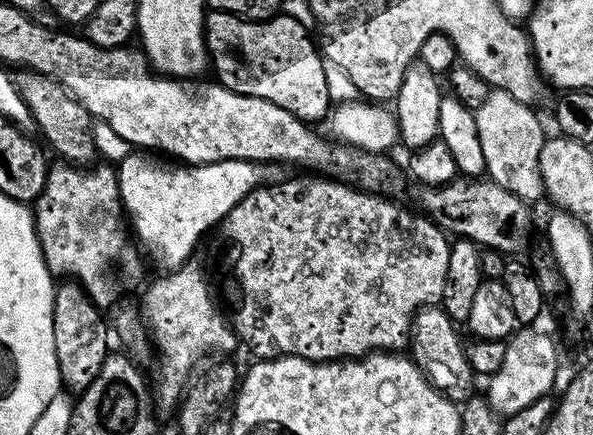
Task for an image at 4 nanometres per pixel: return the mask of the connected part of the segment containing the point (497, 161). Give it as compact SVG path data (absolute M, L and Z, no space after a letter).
M491 89L480 108L475 109L477 137L480 138L484 153L486 174L491 182L504 187L518 199L532 201L543 199L543 178L539 162L545 142L543 127L539 119L522 103L518 94Z

